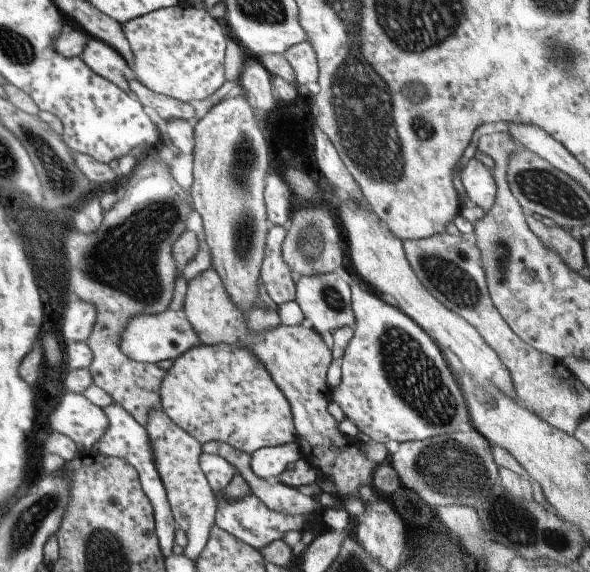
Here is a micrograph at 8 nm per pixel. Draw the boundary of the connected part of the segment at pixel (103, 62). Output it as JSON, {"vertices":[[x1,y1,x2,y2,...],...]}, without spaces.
{"vertices":[[91,38,82,57,95,73,118,84,123,88,123,91,132,94,129,80,134,77,133,71,124,55,111,44,97,38]]}

